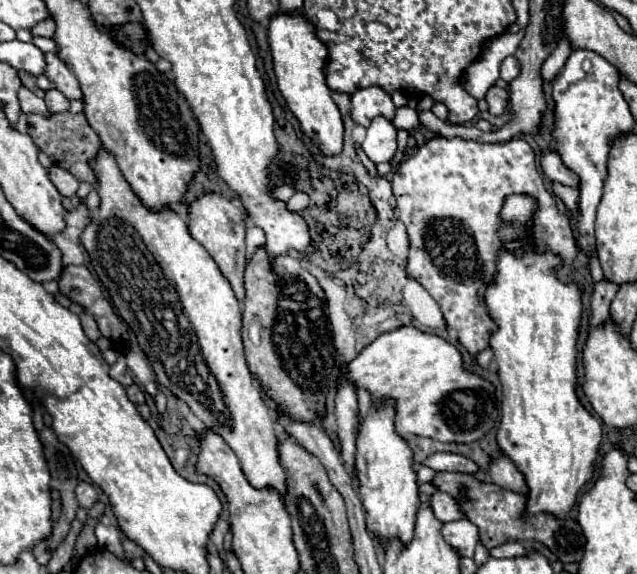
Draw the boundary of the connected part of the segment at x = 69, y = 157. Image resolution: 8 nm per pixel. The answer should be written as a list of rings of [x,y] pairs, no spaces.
[[[63,112],[63,114],[53,114],[53,116],[37,116],[37,114],[21,114],[17,122],[17,130],[23,134],[29,134],[33,142],[61,168],[71,172],[79,182],[89,182],[97,184],[97,176],[93,168],[89,166],[91,160],[97,158],[101,150],[99,134],[89,126],[85,114],[73,114],[73,112]]]

